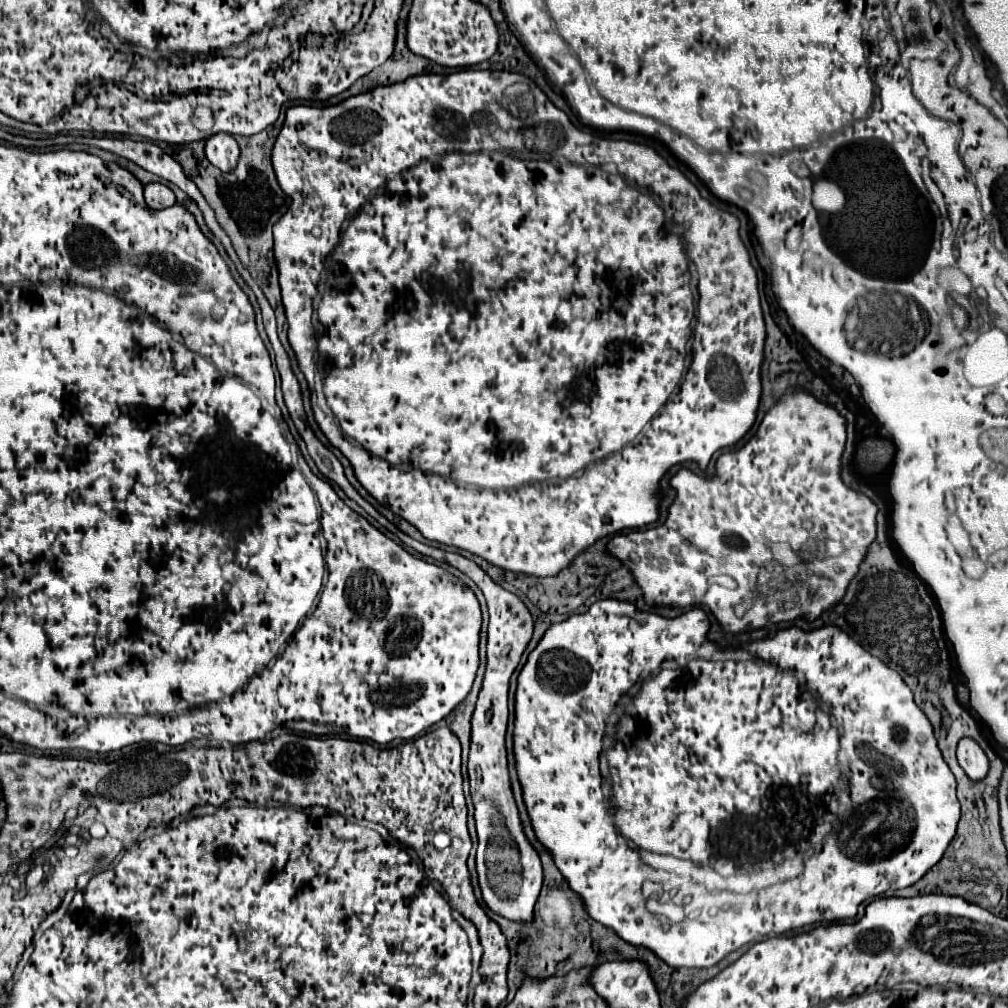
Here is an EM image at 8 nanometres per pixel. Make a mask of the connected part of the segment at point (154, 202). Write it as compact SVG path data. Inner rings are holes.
M148 183L144 187L144 197L150 209L164 209L176 203L176 195L164 183Z

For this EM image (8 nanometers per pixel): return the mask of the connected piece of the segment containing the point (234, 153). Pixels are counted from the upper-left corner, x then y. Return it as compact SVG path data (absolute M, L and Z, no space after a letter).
M216 133L210 139L206 139L206 157L218 169L228 171L236 167L240 157L240 147L232 135Z

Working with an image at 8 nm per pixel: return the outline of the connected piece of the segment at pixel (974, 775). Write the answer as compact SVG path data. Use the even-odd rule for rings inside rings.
M962 739L958 743L956 757L958 757L960 767L966 771L966 775L972 781L982 781L986 777L986 773L988 773L988 759L986 759L984 751L976 745L976 741Z

